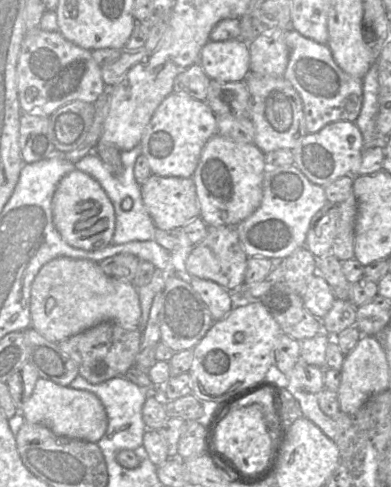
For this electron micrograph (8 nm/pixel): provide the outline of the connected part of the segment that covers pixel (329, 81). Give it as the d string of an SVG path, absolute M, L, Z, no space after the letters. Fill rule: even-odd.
M292 28L287 29L285 39L290 54L283 77L301 97L307 132L316 133L337 121L355 122L363 103L362 79L345 73L334 61L327 44L306 38Z

